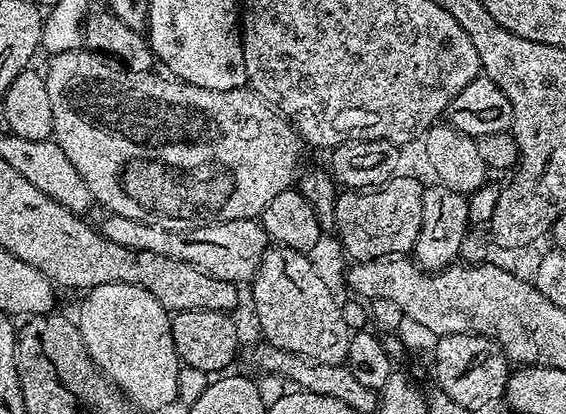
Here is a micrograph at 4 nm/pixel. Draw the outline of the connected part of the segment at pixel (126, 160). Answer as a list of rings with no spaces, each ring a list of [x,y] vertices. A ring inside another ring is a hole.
[[[86,49],[62,51],[49,61],[45,78],[53,108],[53,141],[89,185],[92,200],[108,207],[110,214],[178,231],[238,219],[258,220],[265,205],[296,182],[305,144],[256,91],[247,87],[214,91],[174,77],[162,79],[156,73],[142,75]]]

